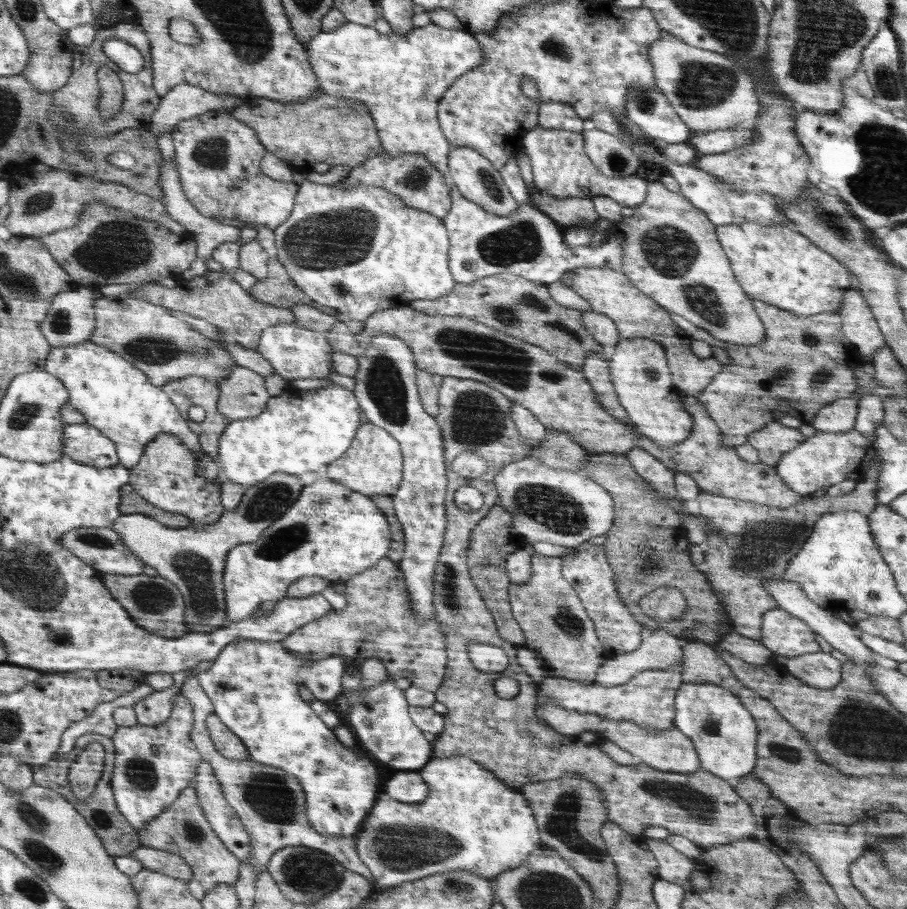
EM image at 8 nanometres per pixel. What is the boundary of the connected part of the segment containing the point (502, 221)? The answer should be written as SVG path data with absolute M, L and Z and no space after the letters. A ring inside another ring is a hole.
M512 154L511 160L500 172L508 190L519 202L519 208L508 216L489 214L478 203L460 194L458 187L448 179L452 205L450 212L442 221L447 227L451 245L448 268L457 284L472 284L478 282L480 278L511 273L547 286L560 280L563 274L572 268L608 267L614 271L621 271L623 266L621 236L608 237L599 248L589 248L589 245L574 248L565 246L564 229L531 204L530 194L517 166L516 155Z

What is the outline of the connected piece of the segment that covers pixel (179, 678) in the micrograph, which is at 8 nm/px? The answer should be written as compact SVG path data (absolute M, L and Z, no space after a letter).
M188 669L174 673L175 685L173 688L155 688L151 695L141 698L136 704L133 704L138 724L154 727L166 722L173 707L171 698L175 698L185 680L190 675L196 674L196 671L197 669Z

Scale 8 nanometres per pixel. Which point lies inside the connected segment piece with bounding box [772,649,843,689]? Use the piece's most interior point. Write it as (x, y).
(821, 670)

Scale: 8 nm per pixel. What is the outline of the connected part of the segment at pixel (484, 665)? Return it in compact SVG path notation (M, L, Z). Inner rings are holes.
M472 641L467 644L467 653L476 670L485 673L500 673L507 668L510 661L502 647L488 643Z

